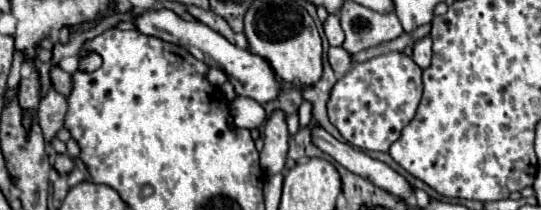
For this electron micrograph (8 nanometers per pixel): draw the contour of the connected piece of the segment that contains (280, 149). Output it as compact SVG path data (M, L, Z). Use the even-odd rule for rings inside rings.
M276 109L268 117L268 123L264 125L264 149L260 153L260 165L266 173L280 173L286 163L288 153L288 125L286 125L286 113Z

